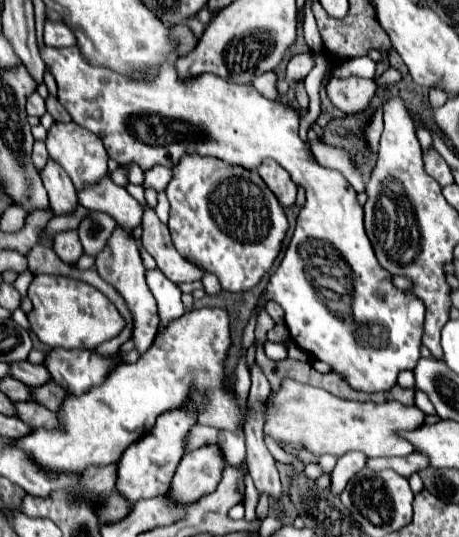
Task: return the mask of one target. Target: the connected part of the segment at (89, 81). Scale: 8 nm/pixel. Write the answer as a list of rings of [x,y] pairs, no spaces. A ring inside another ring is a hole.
[[[77,45],[59,49],[45,47],[41,57],[57,81],[59,101],[69,111],[71,119],[99,135],[99,139],[105,137],[105,149],[119,165],[135,161],[143,171],[155,165],[171,167],[183,153],[211,155],[245,169],[257,169],[267,157],[279,161],[289,171],[293,181],[305,187],[307,195],[307,201],[297,215],[295,231],[285,257],[267,283],[267,299],[277,301],[285,309],[285,325],[291,339],[305,349],[307,355],[331,365],[349,387],[365,393],[389,391],[397,383],[399,371],[415,367],[417,359],[421,357],[419,349],[425,305],[417,295],[397,289],[391,281],[391,273],[379,267],[373,245],[363,227],[363,207],[355,199],[355,189],[339,171],[315,163],[299,139],[299,117],[291,109],[287,109],[281,101],[265,99],[253,85],[227,83],[217,75],[203,73],[181,79],[173,63],[163,63],[155,79],[133,79],[115,73],[109,67],[89,65],[79,53]],[[343,311],[351,317],[339,317]]]

